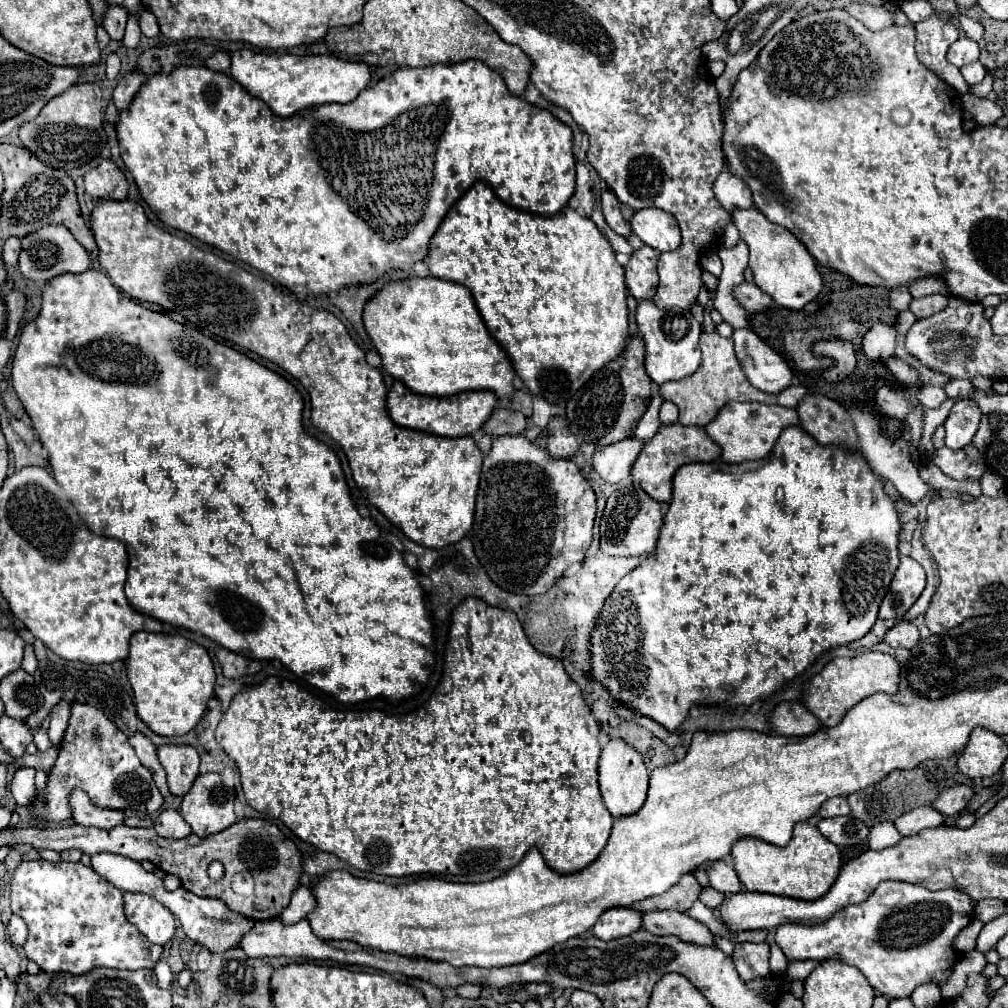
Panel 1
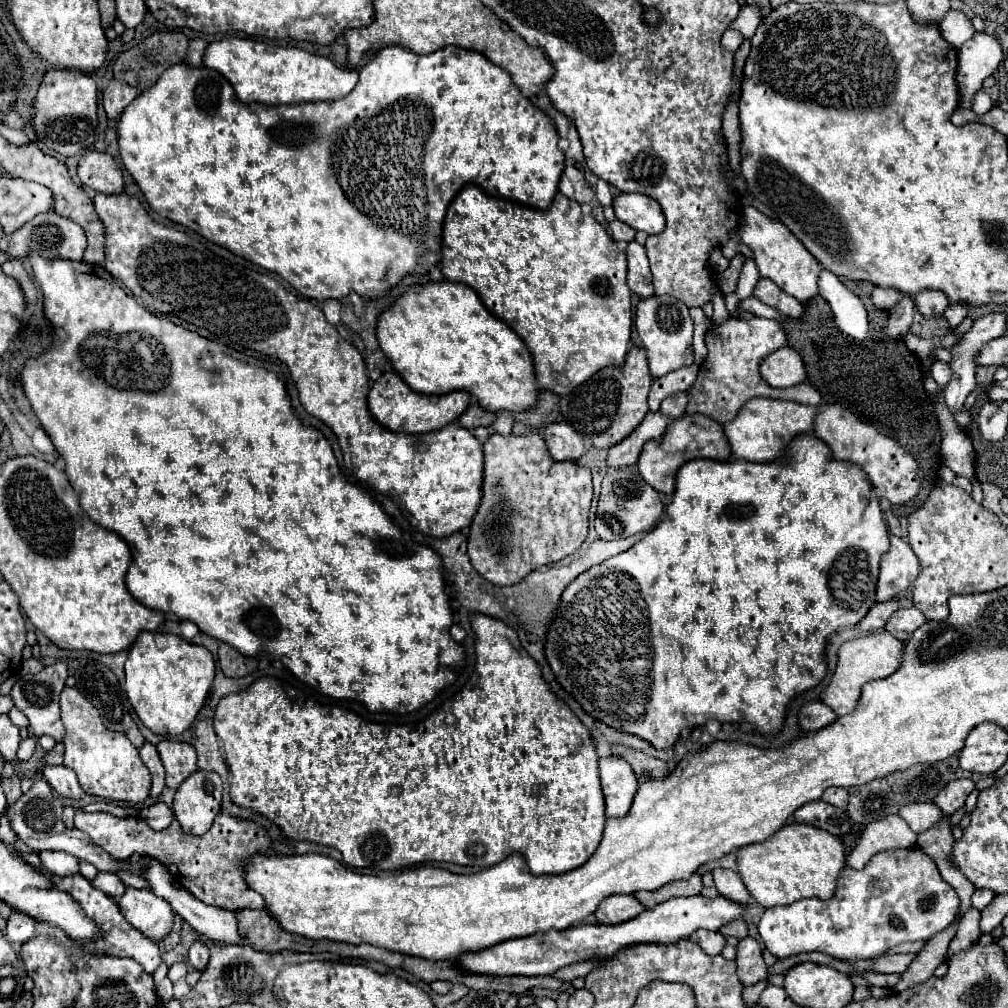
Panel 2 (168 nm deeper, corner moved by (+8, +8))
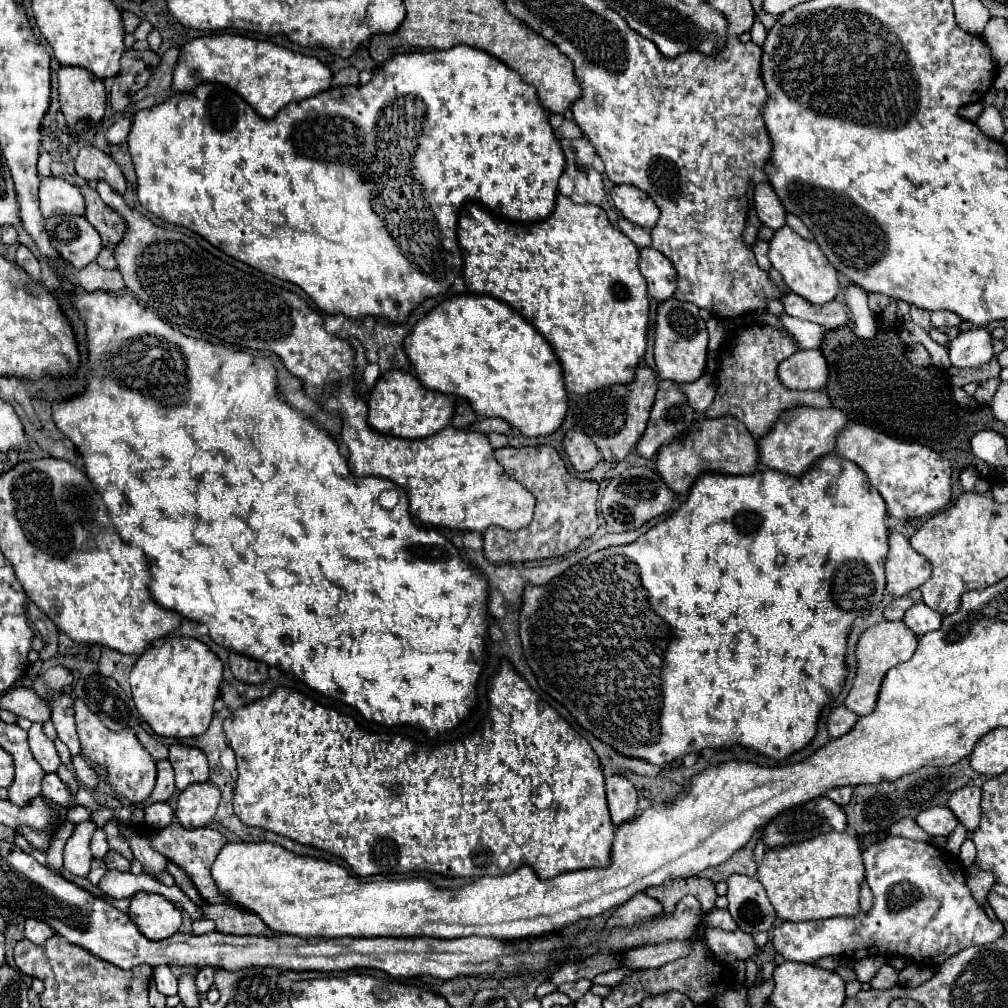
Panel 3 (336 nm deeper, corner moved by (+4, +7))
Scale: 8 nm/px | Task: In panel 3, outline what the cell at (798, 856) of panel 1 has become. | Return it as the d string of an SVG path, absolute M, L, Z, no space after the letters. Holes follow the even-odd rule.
M831 832L791 848L765 852L757 870L757 880L765 886L777 916L791 922L823 920L835 916L859 914L859 890L865 880L865 866L857 836L849 832Z

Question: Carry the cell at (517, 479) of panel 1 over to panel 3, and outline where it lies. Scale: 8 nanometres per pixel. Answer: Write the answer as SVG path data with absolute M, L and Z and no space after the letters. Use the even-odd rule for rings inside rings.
M547 444L525 446L525 448L501 448L501 450L495 450L495 458L511 478L515 478L535 496L537 502L535 502L535 514L529 526L517 532L491 526L483 532L487 560L491 560L493 564L511 564L511 562L557 558L575 550L583 540L595 534L597 482L569 476L555 448Z

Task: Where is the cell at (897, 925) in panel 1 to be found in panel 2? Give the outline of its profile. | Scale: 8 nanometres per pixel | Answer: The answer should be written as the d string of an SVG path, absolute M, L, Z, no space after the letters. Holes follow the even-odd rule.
M893 849L873 855L873 859L861 869L855 871L845 867L837 877L837 887L831 899L823 901L817 897L799 899L789 905L777 905L765 909L765 915L759 921L759 935L765 941L765 947L777 957L791 957L807 951L821 951L837 959L877 959L885 955L887 949L901 945L905 941L931 939L935 933L943 931L959 911L959 897L955 889L943 881L935 863L919 849L907 855L905 849Z

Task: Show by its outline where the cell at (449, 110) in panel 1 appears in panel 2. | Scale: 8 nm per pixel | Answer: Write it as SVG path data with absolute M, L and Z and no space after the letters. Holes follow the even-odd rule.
M385 47L381 49L361 71L359 71L359 81L355 85L355 89L339 99L339 101L317 101L317 103L303 103L303 105L277 105L277 107L269 107L269 105L263 105L263 103L243 103L237 99L237 95L233 93L233 87L229 85L229 81L215 69L209 69L209 67L191 67L187 63L177 63L177 65L171 65L167 71L163 71L161 79L147 91L143 91L141 95L137 95L133 99L133 103L121 113L121 117L117 119L117 143L119 143L119 151L121 151L121 159L123 159L123 165L127 167L127 171L133 175L133 179L137 181L141 193L145 195L147 203L151 205L153 211L157 211L161 217L167 217L175 223L181 223L185 225L187 229L193 229L195 233L199 233L201 237L205 237L207 241L213 241L221 247L227 247L229 251L233 251L235 255L255 263L255 265L261 265L277 275L281 275L293 289L297 289L303 297L307 299L319 299L319 301L325 301L329 297L333 299L343 299L347 297L349 291L355 291L359 293L361 297L381 297L387 293L389 287L397 285L405 275L425 275L431 267L435 267L441 259L441 227L443 227L443 217L445 217L445 211L447 211L447 205L451 203L451 199L459 193L459 189L463 185L467 185L469 181L479 185L483 191L487 191L489 195L499 195L499 197L505 197L505 199L511 199L511 201L517 201L517 203L523 203L523 205L529 205L529 207L535 207L535 209L547 209L557 193L557 185L559 185L559 179L563 175L563 167L565 167L565 155L559 151L557 147L557 129L553 125L553 121L541 111L537 109L527 97L521 95L521 91L513 85L511 77L507 75L507 71L503 71L501 67L493 65L491 61L487 61L481 53L477 51L469 51L469 49L463 49L463 47L443 47L435 53L429 53L429 55L415 55L411 51L405 51L403 47Z

